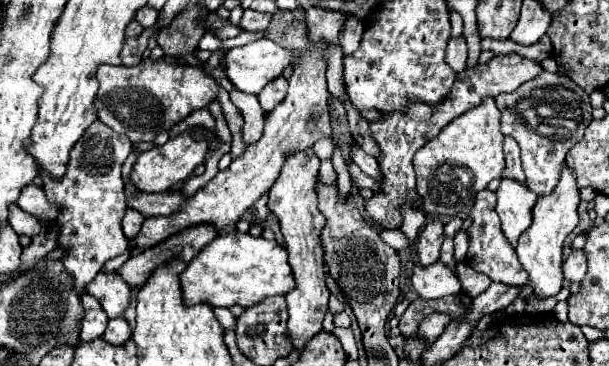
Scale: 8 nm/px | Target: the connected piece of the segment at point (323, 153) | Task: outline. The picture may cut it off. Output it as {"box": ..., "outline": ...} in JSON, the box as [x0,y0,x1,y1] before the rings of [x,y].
{"box":[312,139,334,161],"outline":[[[320,139],[320,141],[316,141],[316,143],[312,145],[312,149],[314,149],[314,153],[316,153],[316,157],[318,157],[320,161],[330,159],[330,157],[332,157],[332,151],[334,151],[334,141],[330,141],[330,139]]]}

